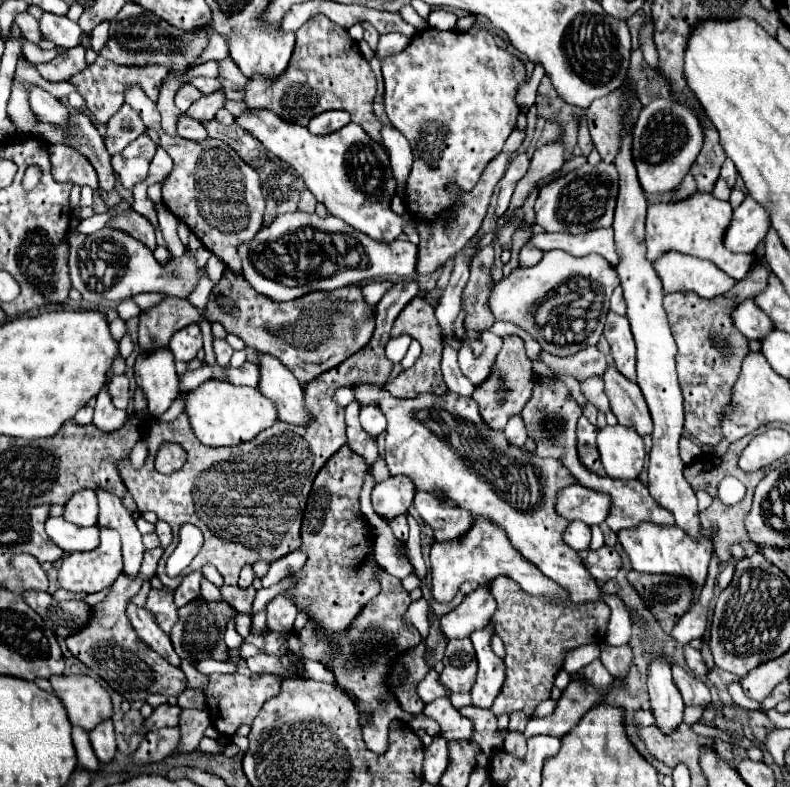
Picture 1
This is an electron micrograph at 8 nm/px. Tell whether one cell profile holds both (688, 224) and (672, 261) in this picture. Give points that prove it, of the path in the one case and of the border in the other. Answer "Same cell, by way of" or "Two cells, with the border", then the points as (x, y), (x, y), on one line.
Two cells, with the border (654, 263), (661, 254), (674, 250), (681, 252), (681, 254), (712, 262), (717, 268), (725, 272), (727, 276), (734, 278), (736, 281)

